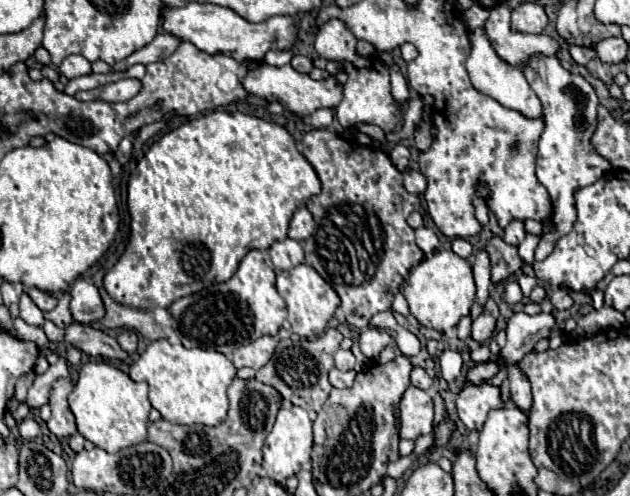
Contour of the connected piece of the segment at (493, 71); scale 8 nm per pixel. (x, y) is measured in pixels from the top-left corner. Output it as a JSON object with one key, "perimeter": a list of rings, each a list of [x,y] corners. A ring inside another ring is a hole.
{"perimeter":[[[476,28],[476,30],[470,32],[470,42],[472,42],[472,50],[470,50],[466,68],[468,68],[468,74],[470,74],[472,86],[478,92],[498,100],[502,106],[520,112],[526,118],[542,118],[542,102],[538,100],[536,92],[526,82],[526,78],[522,74],[522,68],[514,68],[512,64],[506,64],[504,60],[500,60],[498,54],[494,52],[494,48],[490,46],[488,38],[484,36],[482,28]]]}

